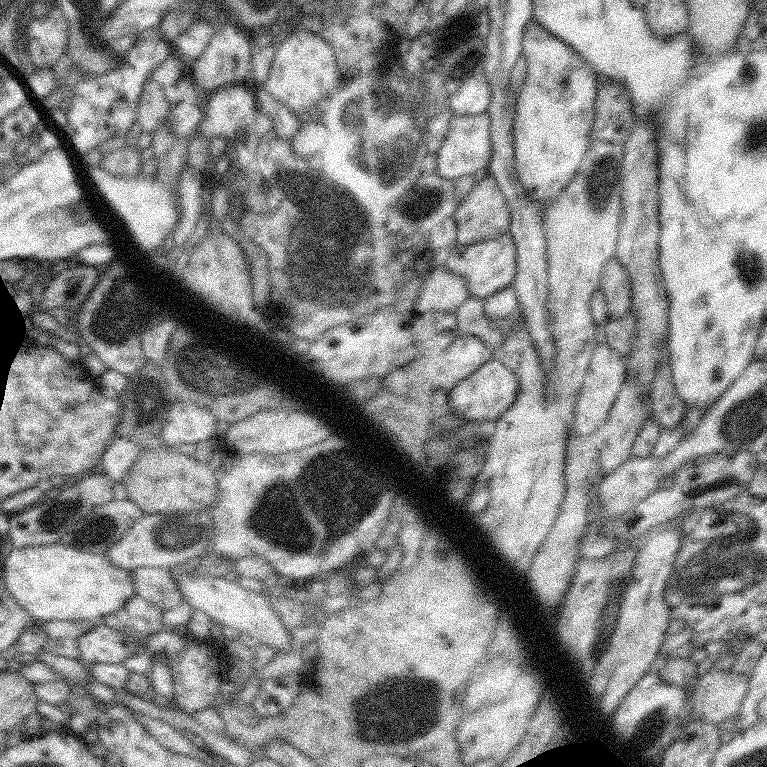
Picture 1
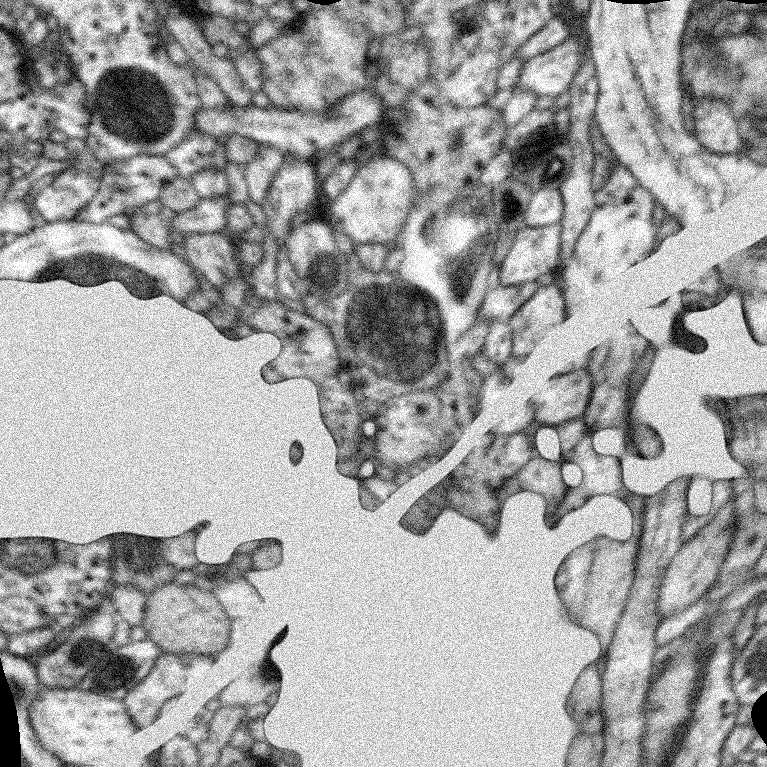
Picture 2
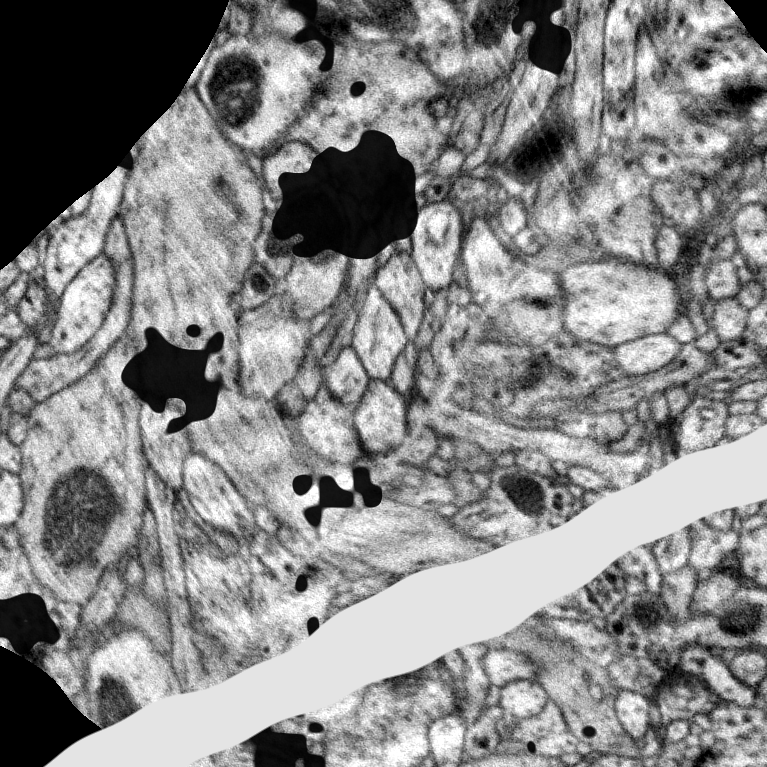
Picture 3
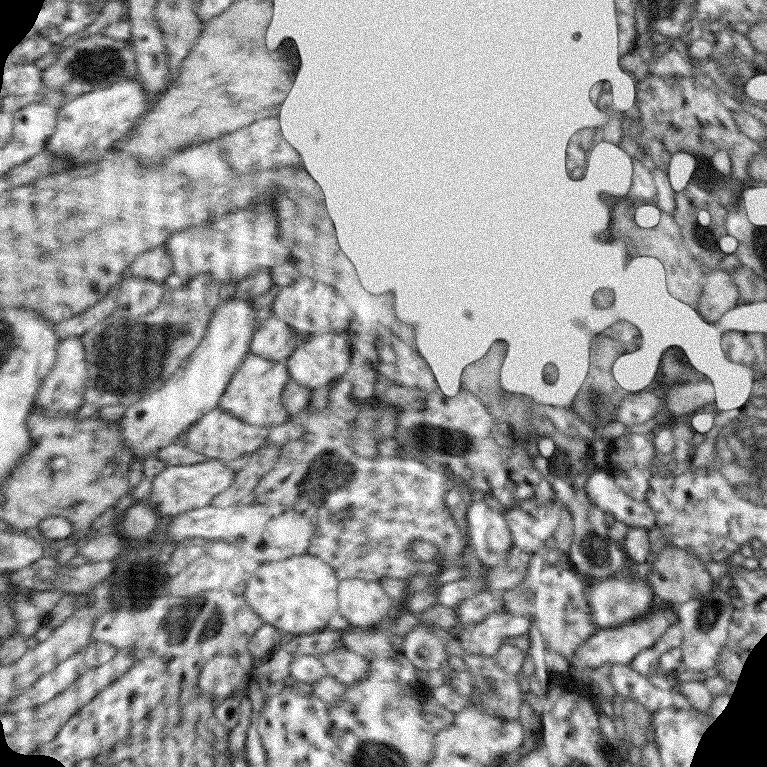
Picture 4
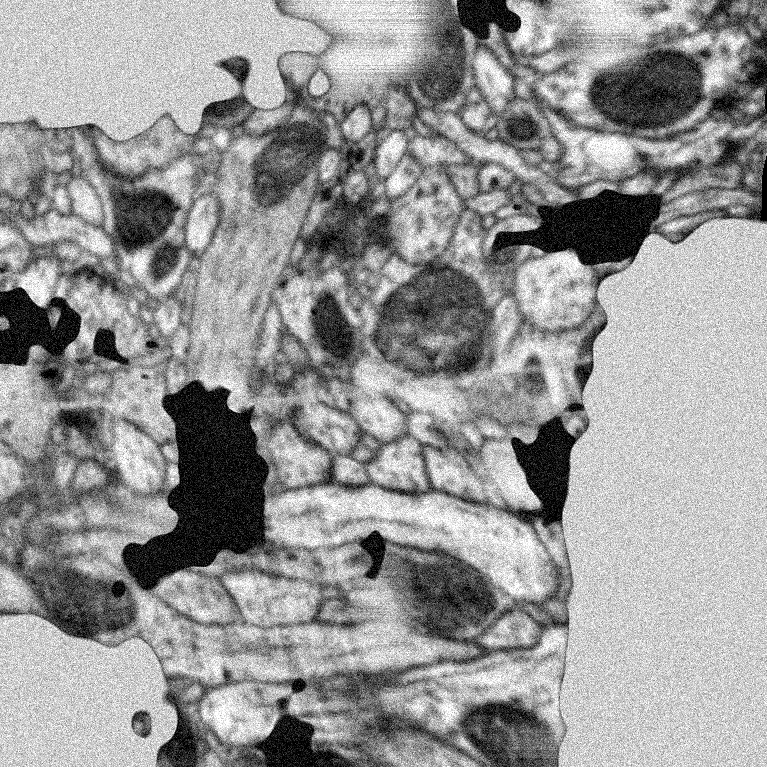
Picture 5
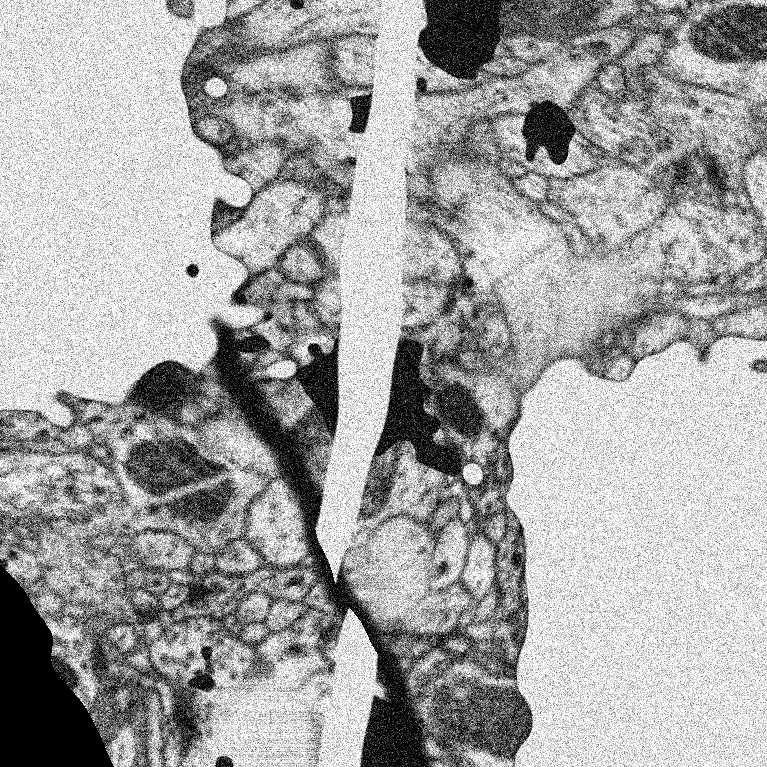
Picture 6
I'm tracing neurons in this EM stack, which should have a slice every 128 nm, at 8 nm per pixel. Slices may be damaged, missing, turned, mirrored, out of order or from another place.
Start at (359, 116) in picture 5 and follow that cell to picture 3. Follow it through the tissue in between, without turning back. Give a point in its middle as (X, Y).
(700, 661)

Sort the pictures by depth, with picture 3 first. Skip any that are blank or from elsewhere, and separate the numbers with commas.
3, 4, 6, 5, 2, 1

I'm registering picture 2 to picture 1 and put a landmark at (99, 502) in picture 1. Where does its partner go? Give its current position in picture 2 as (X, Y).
(119, 641)

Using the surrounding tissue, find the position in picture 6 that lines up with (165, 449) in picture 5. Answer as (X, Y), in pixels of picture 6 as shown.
(541, 180)

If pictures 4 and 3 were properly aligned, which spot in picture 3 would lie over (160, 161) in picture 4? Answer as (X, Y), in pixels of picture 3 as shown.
(160, 322)

